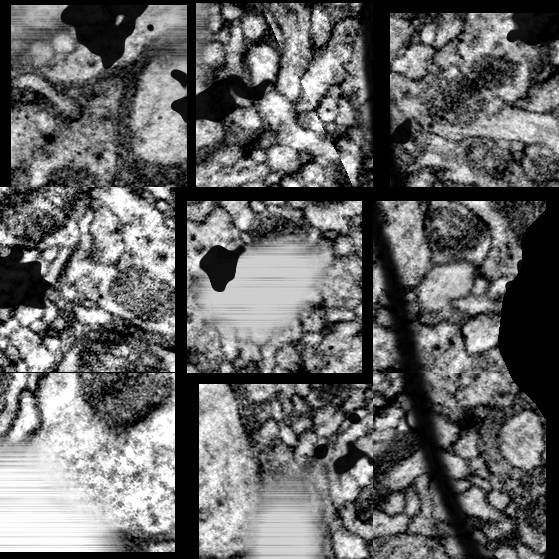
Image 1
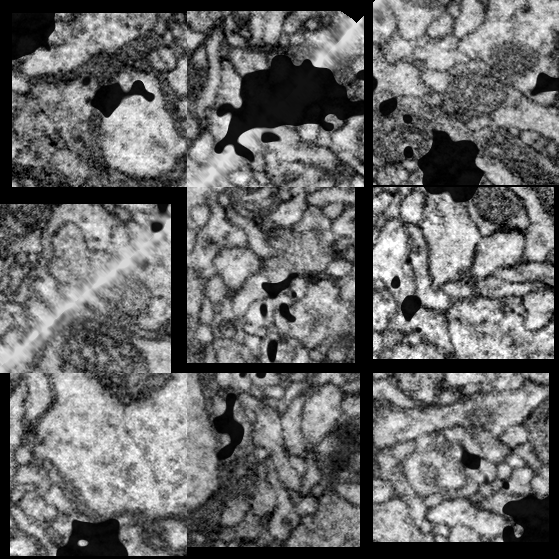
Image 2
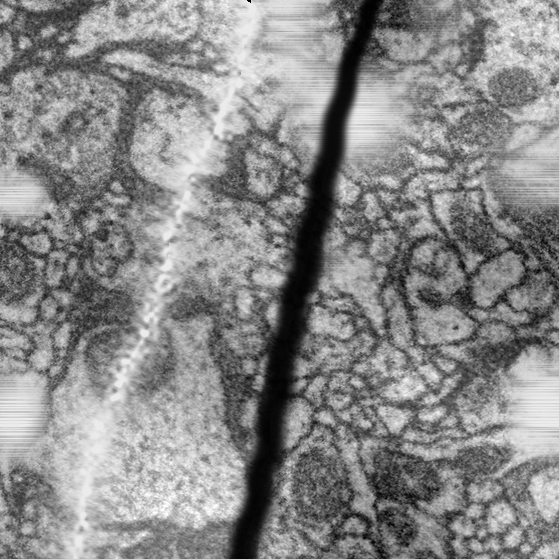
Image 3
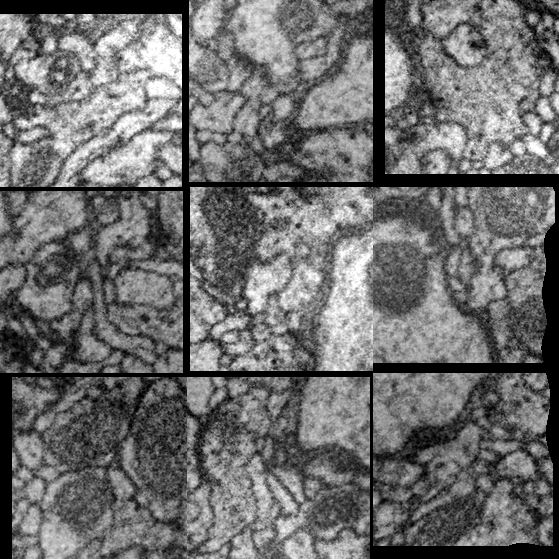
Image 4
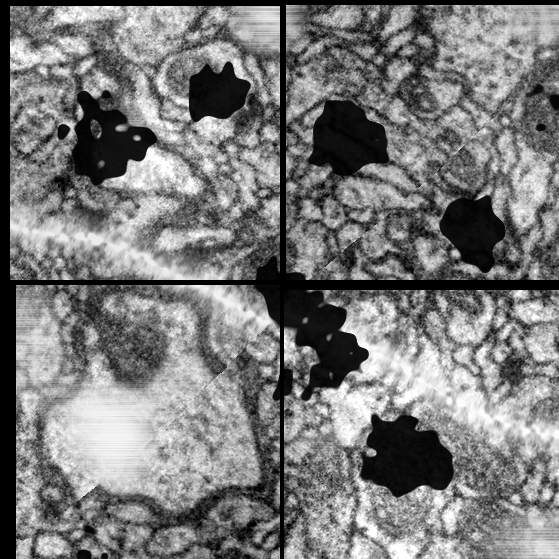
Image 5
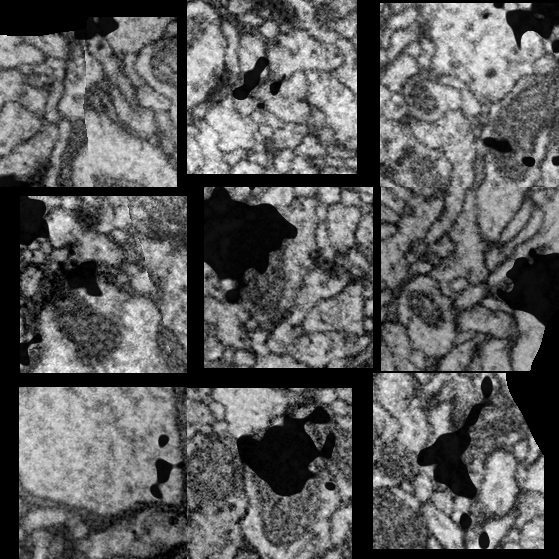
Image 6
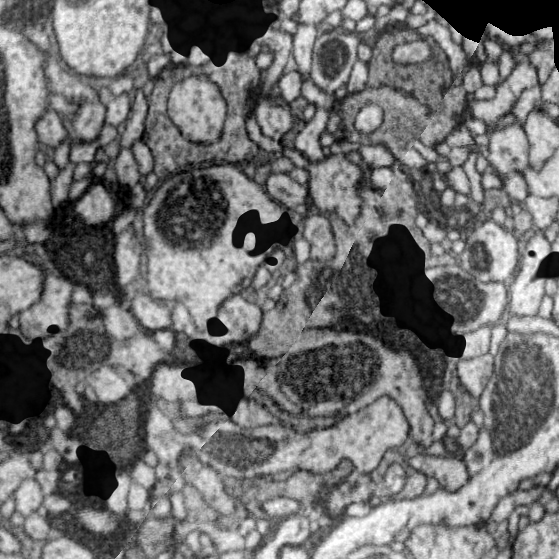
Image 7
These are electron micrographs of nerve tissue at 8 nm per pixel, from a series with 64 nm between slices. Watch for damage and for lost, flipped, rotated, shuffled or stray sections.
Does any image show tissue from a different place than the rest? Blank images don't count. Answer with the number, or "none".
7

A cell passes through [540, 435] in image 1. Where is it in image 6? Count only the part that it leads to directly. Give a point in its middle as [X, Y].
[496, 498]

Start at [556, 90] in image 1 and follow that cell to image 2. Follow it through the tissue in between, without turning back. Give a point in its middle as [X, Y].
[544, 97]

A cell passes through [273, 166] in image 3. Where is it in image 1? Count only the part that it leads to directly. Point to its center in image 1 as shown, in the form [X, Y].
[229, 167]

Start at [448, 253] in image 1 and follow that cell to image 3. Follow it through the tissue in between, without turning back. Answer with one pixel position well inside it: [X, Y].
[459, 212]

